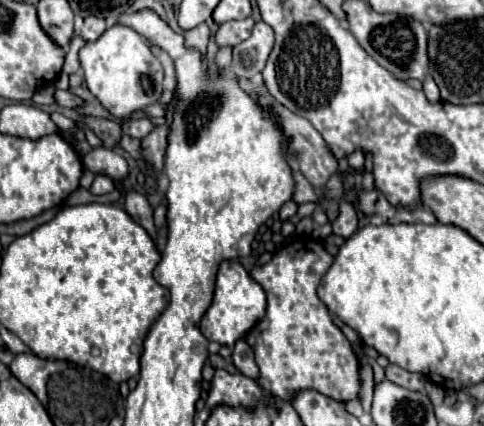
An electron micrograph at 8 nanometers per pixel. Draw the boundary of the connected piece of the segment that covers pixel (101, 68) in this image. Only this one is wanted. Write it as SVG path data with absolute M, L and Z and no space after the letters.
M116 24L108 28L98 40L86 42L80 50L80 62L88 90L116 118L128 118L132 112L158 102L162 94L162 64L154 56L150 44L128 26Z

